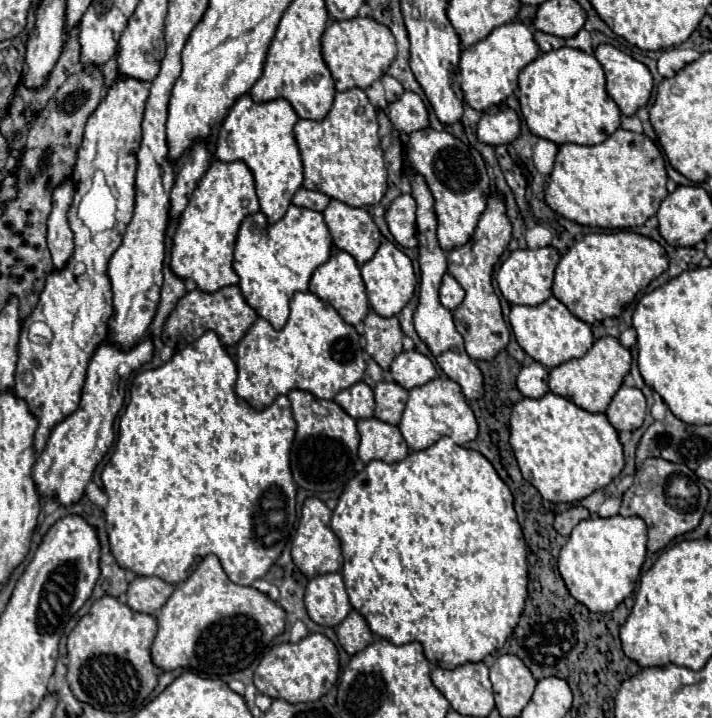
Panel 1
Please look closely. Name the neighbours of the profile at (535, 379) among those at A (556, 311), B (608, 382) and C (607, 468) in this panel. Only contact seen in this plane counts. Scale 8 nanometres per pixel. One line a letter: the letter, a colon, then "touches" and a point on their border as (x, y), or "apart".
A: touches (540, 363)
B: touches (547, 380)
C: touches (537, 397)

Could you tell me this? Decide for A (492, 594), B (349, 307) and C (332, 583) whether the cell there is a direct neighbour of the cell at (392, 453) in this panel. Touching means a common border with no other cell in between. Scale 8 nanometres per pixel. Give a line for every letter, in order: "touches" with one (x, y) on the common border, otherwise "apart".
A: touches (387, 461)
B: apart
C: apart

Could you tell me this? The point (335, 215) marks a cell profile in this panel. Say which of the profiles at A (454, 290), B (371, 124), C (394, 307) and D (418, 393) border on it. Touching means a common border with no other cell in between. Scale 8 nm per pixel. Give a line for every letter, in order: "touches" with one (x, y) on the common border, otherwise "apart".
A: apart
B: touches (350, 205)
C: touches (373, 255)
D: apart

